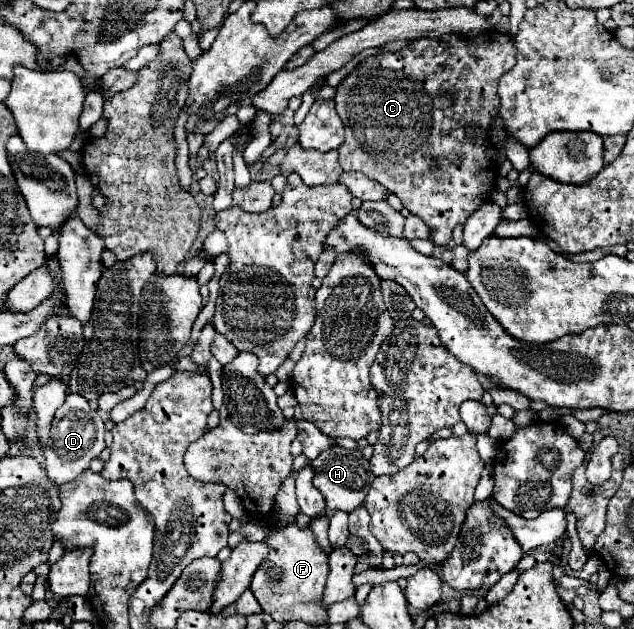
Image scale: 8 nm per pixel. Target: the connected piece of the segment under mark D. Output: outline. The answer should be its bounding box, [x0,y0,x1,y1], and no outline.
[44,394,106,484]

